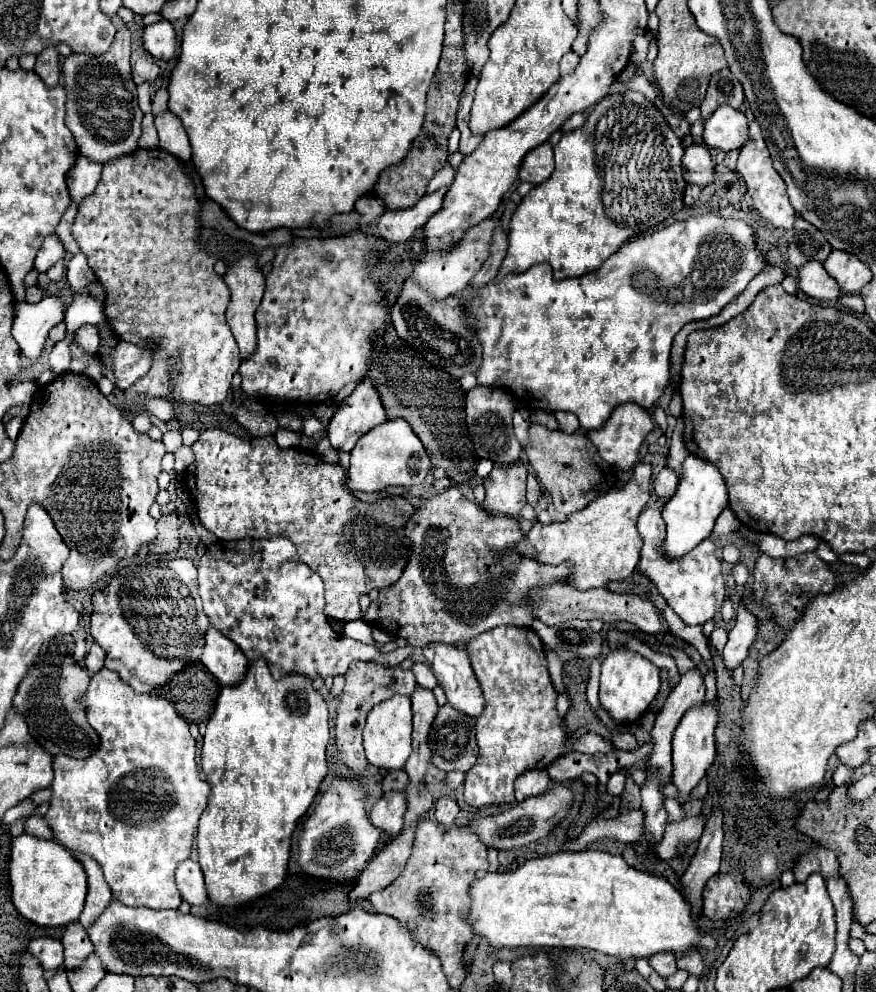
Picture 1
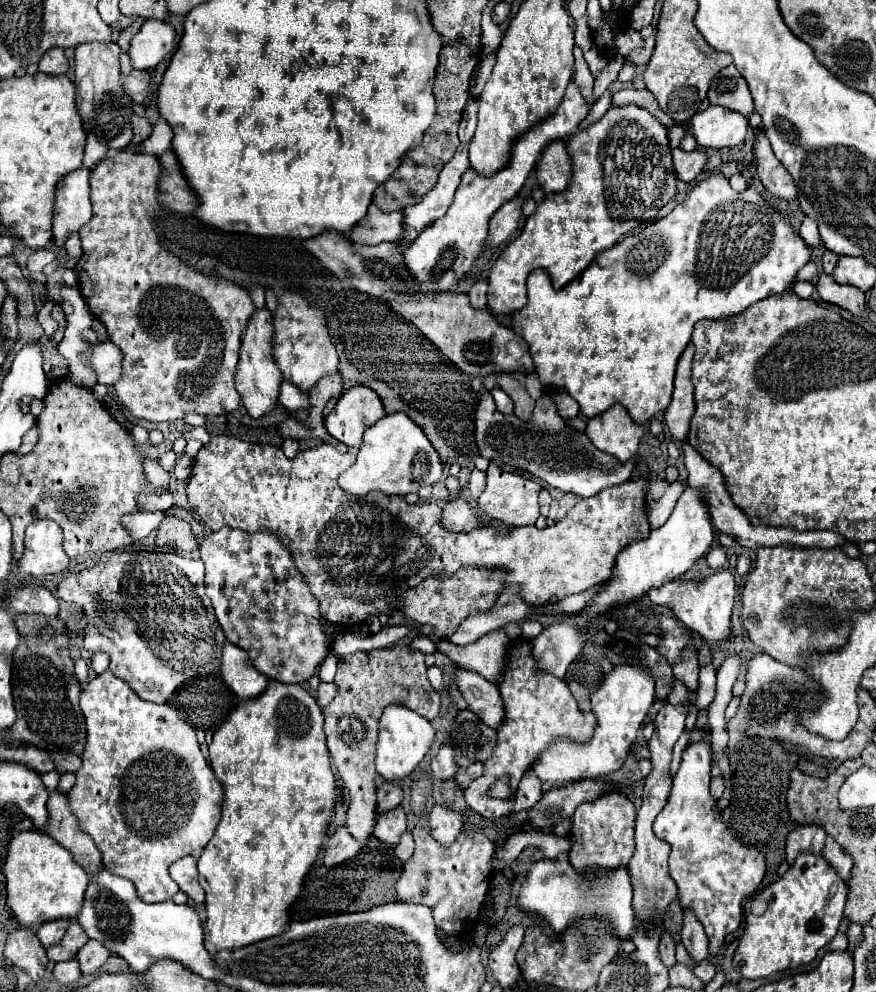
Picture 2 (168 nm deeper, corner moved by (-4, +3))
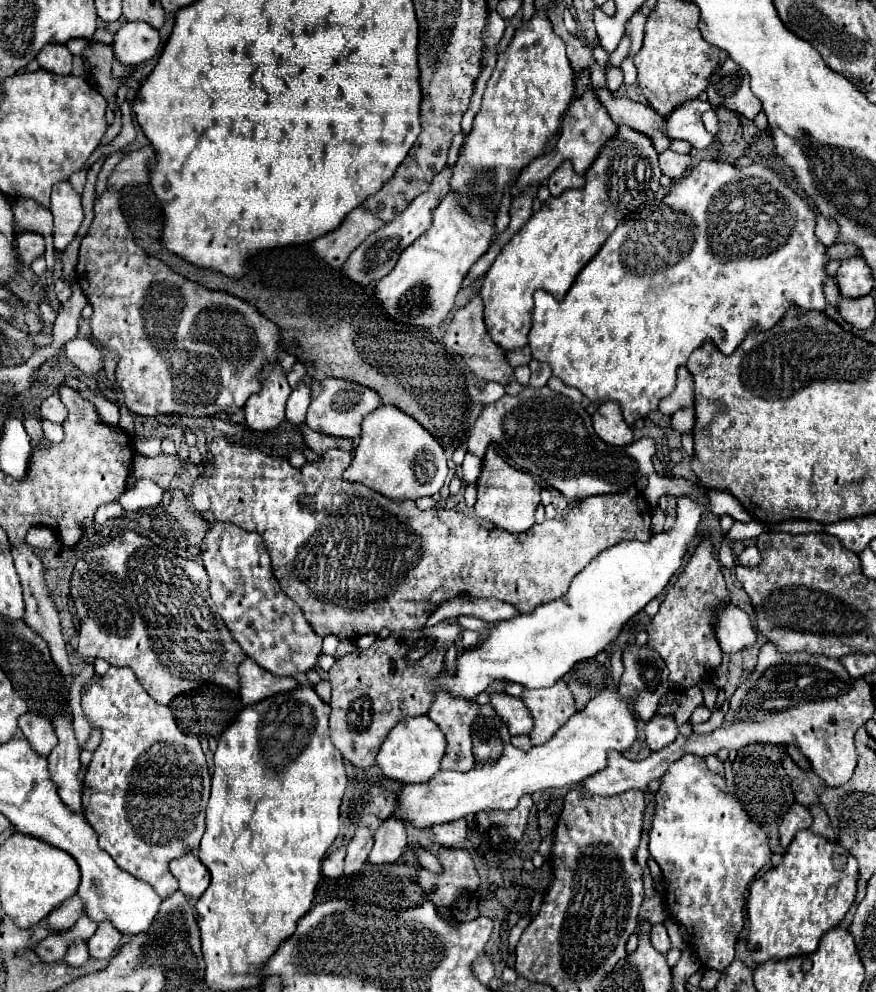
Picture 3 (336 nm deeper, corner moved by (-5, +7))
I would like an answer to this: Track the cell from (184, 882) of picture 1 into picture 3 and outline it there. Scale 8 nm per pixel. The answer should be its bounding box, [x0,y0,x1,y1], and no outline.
[170,853,210,899]

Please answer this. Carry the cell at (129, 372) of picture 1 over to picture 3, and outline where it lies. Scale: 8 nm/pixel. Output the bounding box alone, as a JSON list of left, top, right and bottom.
[64,337,102,377]

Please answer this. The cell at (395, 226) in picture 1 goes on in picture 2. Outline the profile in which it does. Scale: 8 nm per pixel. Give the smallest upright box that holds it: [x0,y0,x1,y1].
[347,203,403,245]

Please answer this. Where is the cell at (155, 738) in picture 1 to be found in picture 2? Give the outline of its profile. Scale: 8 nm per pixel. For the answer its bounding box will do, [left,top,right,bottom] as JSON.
[67,673,223,903]

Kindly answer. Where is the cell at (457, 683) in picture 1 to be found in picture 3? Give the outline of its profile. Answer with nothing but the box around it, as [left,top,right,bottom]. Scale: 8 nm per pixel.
[490,693,534,735]

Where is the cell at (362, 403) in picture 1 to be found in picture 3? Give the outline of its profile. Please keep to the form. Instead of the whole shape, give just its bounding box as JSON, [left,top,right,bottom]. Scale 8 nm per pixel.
[306,379,380,439]

